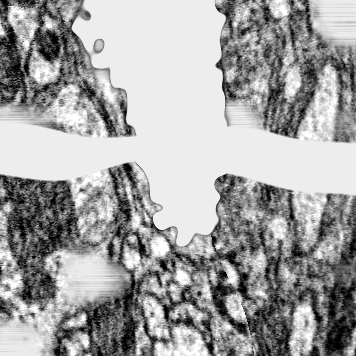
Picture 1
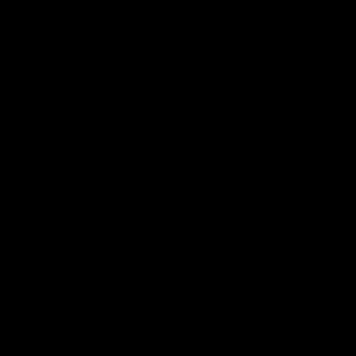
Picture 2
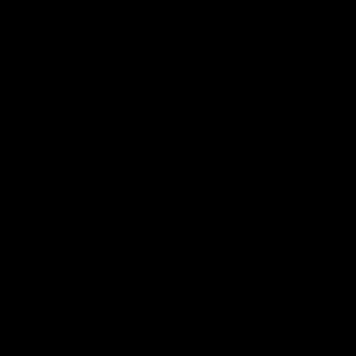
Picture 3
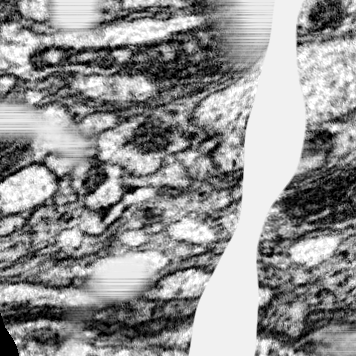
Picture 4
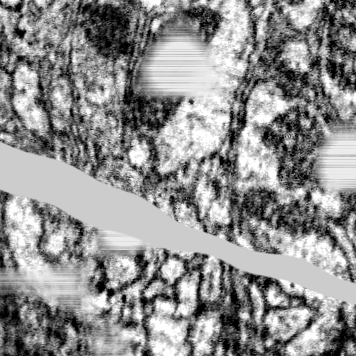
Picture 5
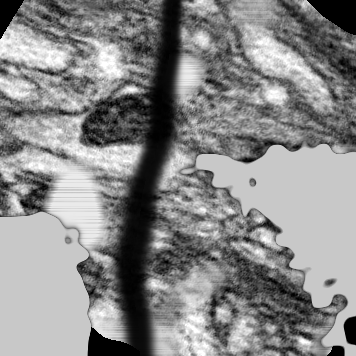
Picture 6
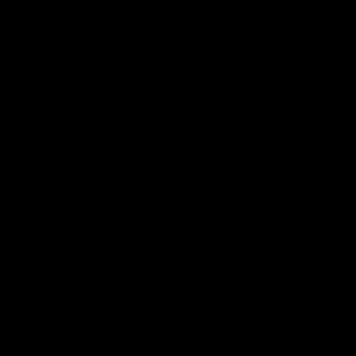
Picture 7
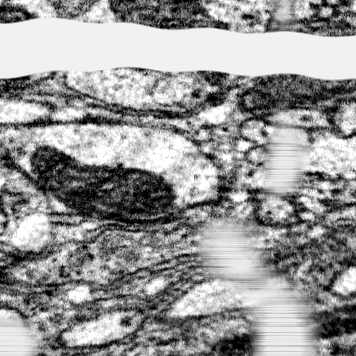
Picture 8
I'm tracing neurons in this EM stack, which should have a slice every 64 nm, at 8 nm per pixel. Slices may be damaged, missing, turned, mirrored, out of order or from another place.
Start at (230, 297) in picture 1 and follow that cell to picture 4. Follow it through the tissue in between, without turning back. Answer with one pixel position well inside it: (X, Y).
(99, 185)

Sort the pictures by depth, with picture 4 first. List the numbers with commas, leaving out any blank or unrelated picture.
4, 5, 6, 8, 1

